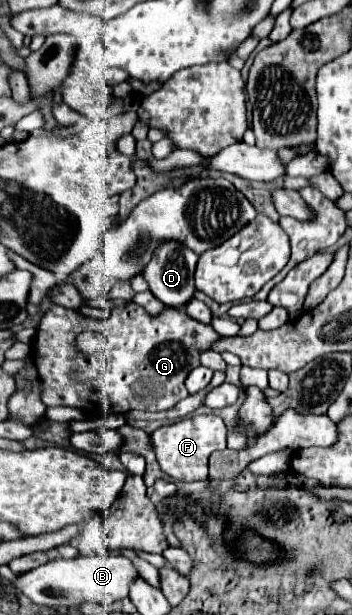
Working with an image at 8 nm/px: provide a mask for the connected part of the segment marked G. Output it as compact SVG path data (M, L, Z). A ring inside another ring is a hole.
M127 302L123 306L113 308L111 318L101 322L97 318L87 318L79 314L79 310L51 306L39 324L35 342L33 342L33 362L39 370L41 380L41 400L45 406L71 406L83 410L113 410L113 412L129 412L129 410L147 410L147 412L163 412L171 410L179 400L187 398L189 392L185 388L185 376L197 366L199 352L211 350L213 340L221 336L207 324L199 324L183 310L165 308L161 316L153 318L145 310L141 310L135 302ZM85 330L95 330L105 334L105 348L93 356L79 356L75 350L77 334Z

